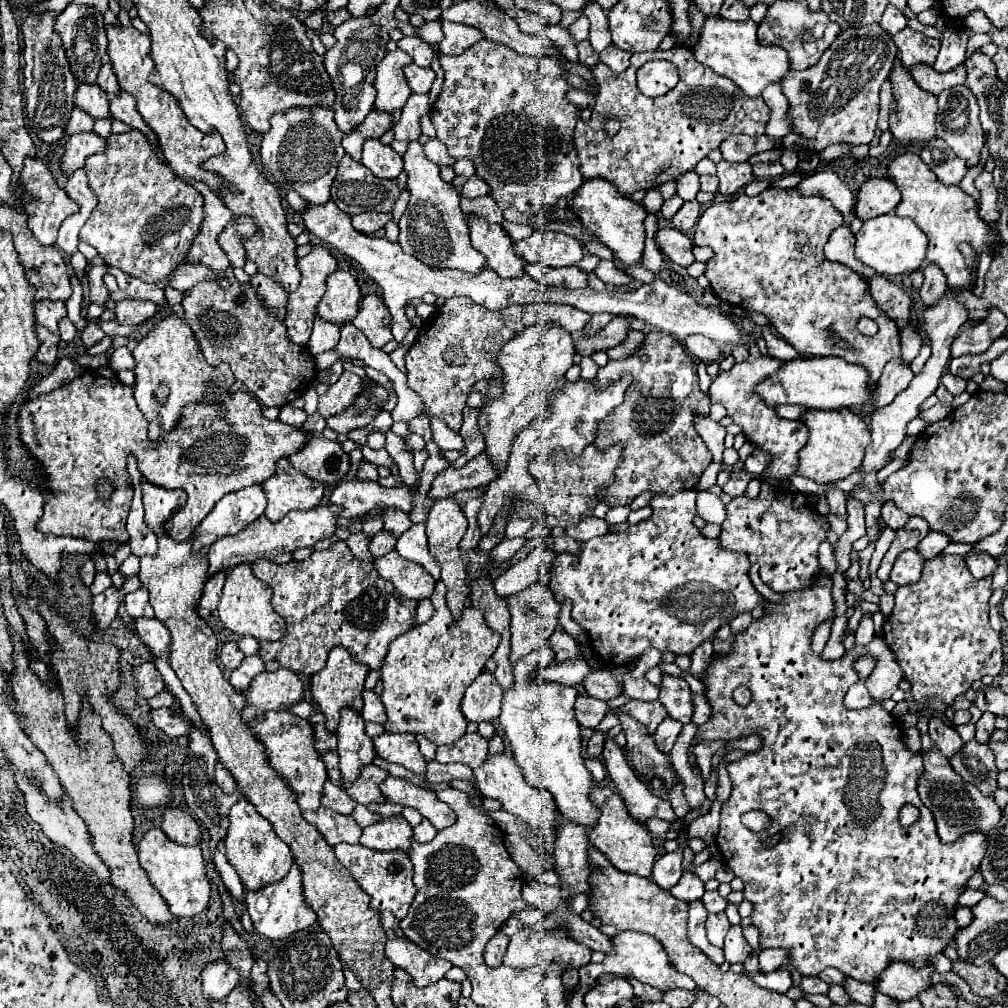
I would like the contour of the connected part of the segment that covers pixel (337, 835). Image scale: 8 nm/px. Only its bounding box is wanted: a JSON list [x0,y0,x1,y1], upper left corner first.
[303,806,361,846]

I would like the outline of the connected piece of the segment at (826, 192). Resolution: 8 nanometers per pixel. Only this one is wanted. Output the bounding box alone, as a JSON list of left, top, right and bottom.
[799,170,853,218]

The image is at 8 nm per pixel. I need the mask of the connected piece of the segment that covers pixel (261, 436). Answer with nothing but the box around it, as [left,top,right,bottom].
[17,366,307,544]

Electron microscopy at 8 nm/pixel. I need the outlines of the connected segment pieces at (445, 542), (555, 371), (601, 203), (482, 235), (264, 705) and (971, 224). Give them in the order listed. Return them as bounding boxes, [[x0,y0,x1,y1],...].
[[427,498,469,616],[479,324,575,474],[573,178,647,270],[467,214,525,278],[241,670,303,722],[887,154,995,288]]

